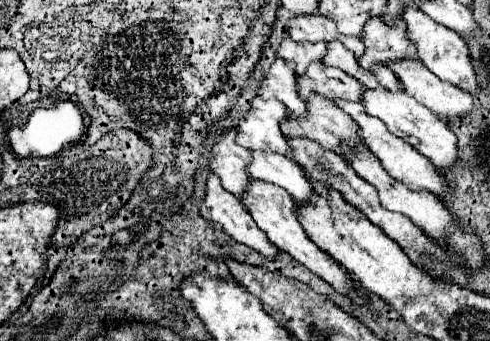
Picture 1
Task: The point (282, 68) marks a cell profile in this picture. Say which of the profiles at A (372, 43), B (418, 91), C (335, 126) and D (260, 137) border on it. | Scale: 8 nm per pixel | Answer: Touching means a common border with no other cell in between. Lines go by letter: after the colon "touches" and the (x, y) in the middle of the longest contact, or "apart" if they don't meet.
A: apart
B: apart
C: touches (299, 116)
D: touches (276, 98)

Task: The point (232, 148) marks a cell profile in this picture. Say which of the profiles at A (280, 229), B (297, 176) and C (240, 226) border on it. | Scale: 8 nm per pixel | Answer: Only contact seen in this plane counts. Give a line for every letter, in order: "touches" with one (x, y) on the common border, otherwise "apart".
A: touches (244, 187)
B: touches (247, 164)
C: touches (223, 186)

